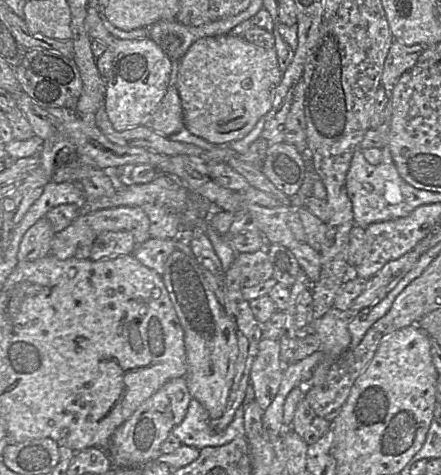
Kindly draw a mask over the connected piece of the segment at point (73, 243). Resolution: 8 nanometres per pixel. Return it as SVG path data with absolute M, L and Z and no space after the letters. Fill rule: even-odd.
M119 207L81 214L69 227L54 235L51 242L50 254L59 260L67 260L70 258L80 260L90 259L92 246L101 233L106 231L127 231L133 235L136 244L140 245L150 239L149 227L149 218L142 207Z

